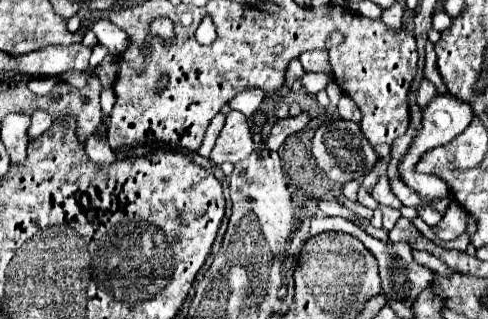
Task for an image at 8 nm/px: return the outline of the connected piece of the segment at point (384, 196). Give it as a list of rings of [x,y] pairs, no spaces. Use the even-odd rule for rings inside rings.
[[[382,177],[378,181],[378,185],[372,189],[372,197],[380,203],[380,205],[388,205],[388,207],[394,207],[394,209],[400,209],[402,207],[402,201],[392,193],[390,189],[390,183],[388,183],[388,177]]]

